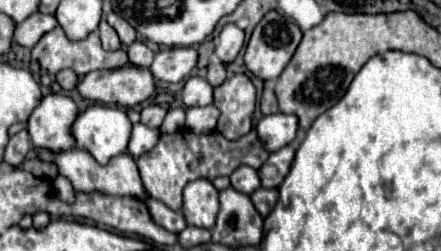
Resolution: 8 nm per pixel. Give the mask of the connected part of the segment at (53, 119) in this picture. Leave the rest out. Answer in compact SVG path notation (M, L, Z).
M48 94L42 98L40 106L32 112L28 120L28 134L34 144L34 148L46 148L50 152L66 152L76 146L76 140L72 136L72 124L78 116L78 106L62 94Z

